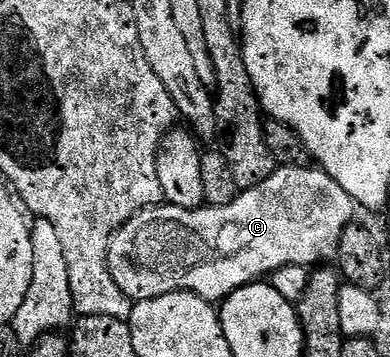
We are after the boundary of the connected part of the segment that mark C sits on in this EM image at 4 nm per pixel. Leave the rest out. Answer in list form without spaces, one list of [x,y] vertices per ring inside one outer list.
[[[278,165],[267,179],[239,193],[232,205],[203,205],[196,209],[159,205],[137,211],[110,238],[106,260],[116,285],[120,285],[132,301],[164,297],[164,293],[177,291],[221,301],[244,284],[265,280],[282,267],[309,268],[333,260],[338,253],[340,237],[344,237],[344,229],[355,222],[354,211],[353,197],[344,193],[344,189],[340,189],[337,181],[325,171],[310,165]]]

